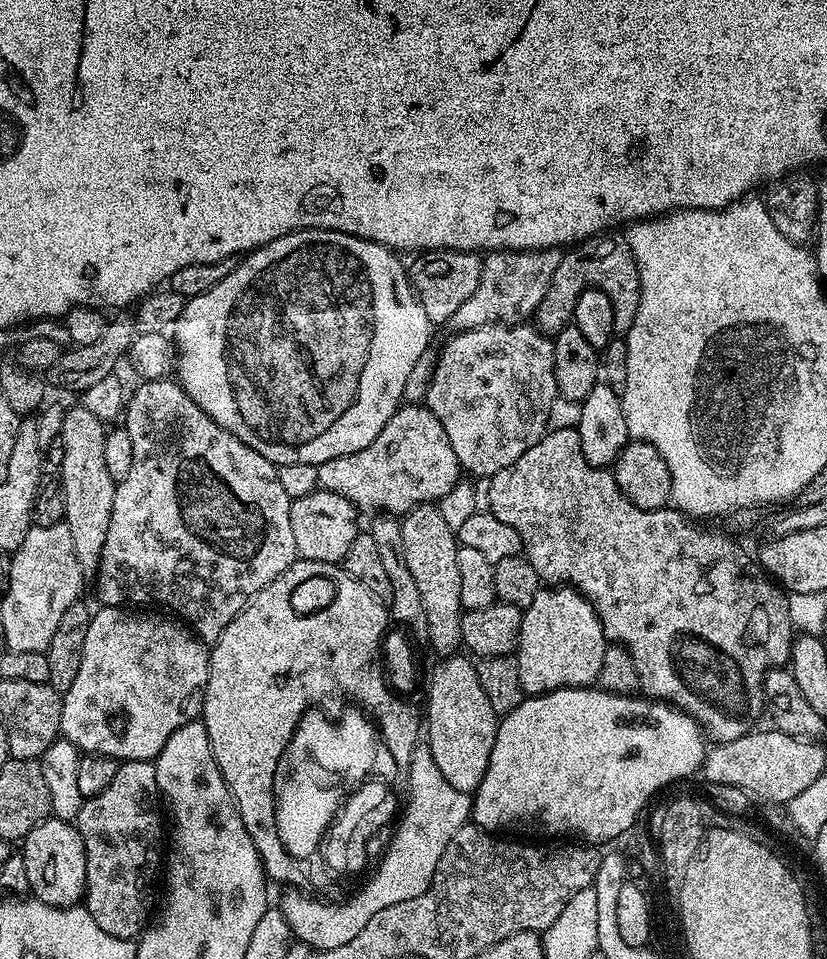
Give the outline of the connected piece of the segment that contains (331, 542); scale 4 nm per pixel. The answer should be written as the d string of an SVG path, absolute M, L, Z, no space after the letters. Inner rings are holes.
M317 490L293 500L290 506L290 526L294 529L297 557L301 560L327 564L343 562L346 550L350 550L350 542L354 542L358 531L356 515L358 515L356 505L333 492Z

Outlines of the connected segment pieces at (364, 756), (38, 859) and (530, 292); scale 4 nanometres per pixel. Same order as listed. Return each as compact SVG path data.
M312 708L304 713L303 718L300 719L299 726L296 728L295 733L292 736L291 742L288 744L288 748L285 752L284 764L287 768L290 776L286 777L284 780L281 779L276 788L276 806L275 806L275 825L278 829L278 836L282 839L282 844L285 846L286 850L293 859L302 860L302 858L310 857L315 851L319 851L321 844L323 843L325 834L327 833L330 825L334 821L336 815L339 812L340 807L342 806L346 794L340 791L343 787L346 787L346 790L353 789L358 785L362 784L369 776L373 769L374 754L376 747L378 745L378 732L375 726L375 723L361 710L358 708L353 708L354 710L346 711L338 721L332 722L324 713L320 712L321 709Z
M49 818L43 820L22 841L26 862L26 878L31 895L37 900L59 908L77 907L84 899L86 886L86 850L82 834L75 823Z
M540 248L536 252L490 252L483 257L482 278L478 290L454 310L450 324L453 329L477 328L503 322L519 324L535 317L536 307L550 290L550 278L558 270L560 248Z

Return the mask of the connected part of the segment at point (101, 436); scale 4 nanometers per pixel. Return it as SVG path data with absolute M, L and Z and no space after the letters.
M83 406L69 407L64 413L60 441L64 453L58 466L58 479L66 498L63 523L68 525L70 538L74 538L78 566L82 566L85 574L92 574L100 565L102 546L106 546L106 530L110 530L117 485L117 481L110 478L110 470L106 470L105 421L94 418Z

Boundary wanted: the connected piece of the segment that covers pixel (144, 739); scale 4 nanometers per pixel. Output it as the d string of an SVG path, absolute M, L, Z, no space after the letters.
M100 606L91 613L81 666L68 692L62 696L60 723L63 739L69 740L81 753L111 756L113 760L121 762L155 761L162 746L166 746L166 738L170 738L178 726L186 726L186 722L197 719L203 713L209 645L175 619L139 616L136 612L139 611Z

